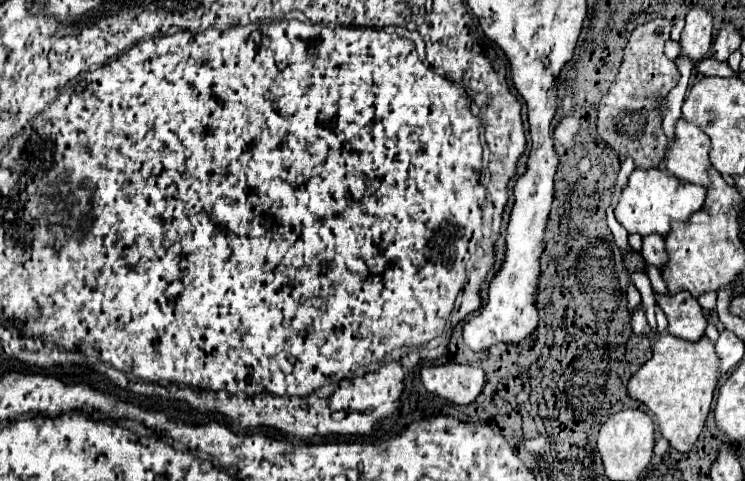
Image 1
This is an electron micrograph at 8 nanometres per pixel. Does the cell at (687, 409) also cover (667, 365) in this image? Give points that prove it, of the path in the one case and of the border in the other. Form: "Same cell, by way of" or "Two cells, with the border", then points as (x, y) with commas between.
Same cell, by way of (683, 412), (670, 396)

